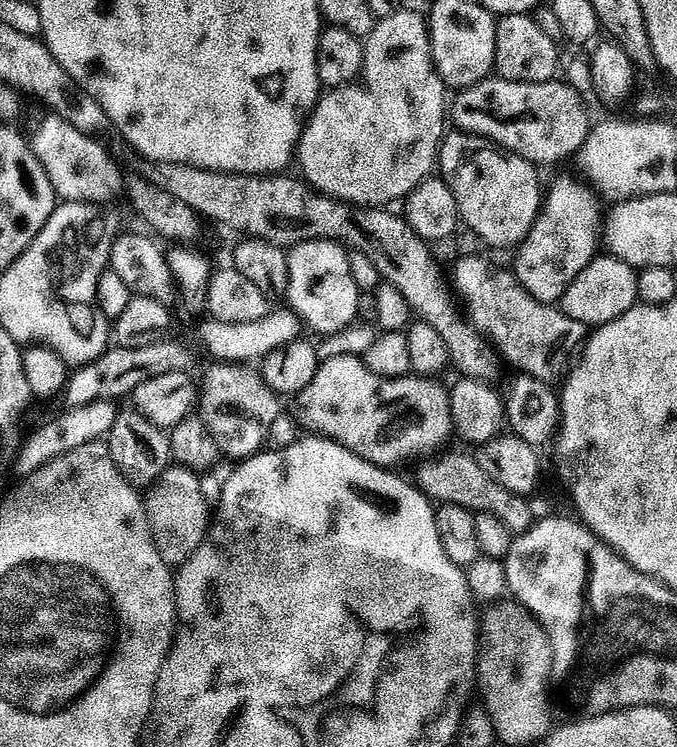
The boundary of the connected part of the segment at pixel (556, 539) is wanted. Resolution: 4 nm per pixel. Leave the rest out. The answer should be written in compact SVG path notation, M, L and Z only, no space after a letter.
M555 514L535 521L532 528L522 533L519 531L513 537L510 550L503 559L507 588L511 599L527 609L539 622L542 630L549 634L563 634L580 628L584 619L589 562L596 564L596 560L600 560L600 568L604 568L604 572L632 572L634 570L608 544L597 539L579 519L569 516Z

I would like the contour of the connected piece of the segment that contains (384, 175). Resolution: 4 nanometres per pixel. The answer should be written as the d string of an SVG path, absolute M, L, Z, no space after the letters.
M392 12L389 14L385 20L377 19L372 26L372 32L366 37L363 41L362 48L368 52L368 76L372 76L372 96L360 96L360 116L356 116L356 120L348 120L348 116L332 116L332 95L329 91L323 93L322 99L320 100L320 105L312 112L312 117L307 117L306 123L303 125L302 131L300 133L300 139L298 141L298 164L300 160L300 168L304 173L302 173L303 179L306 180L317 192L324 196L331 196L336 200L342 200L345 204L355 204L357 206L388 206L391 200L400 200L403 201L407 197L409 192L414 191L421 182L429 179L433 175L434 169L438 164L438 153L440 150L440 141L445 135L446 128L443 128L444 120L446 124L446 96L444 100L444 91L446 91L445 85L441 83L439 79L434 78L434 69L432 67L432 48L431 44L428 41L428 26L423 15L419 16L416 12Z

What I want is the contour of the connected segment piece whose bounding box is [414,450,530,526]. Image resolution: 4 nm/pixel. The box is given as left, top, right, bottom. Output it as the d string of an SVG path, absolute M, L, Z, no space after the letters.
M441 451L439 454L425 459L423 461L425 464L417 470L416 477L414 477L420 491L429 500L440 504L457 504L467 508L473 514L489 512L498 517L503 524L509 526L517 526L516 524L522 523L524 519L529 519L529 505L526 503L525 497L516 496L510 490L506 490L494 482L494 478L483 469L475 455L467 456L464 452L448 451Z

